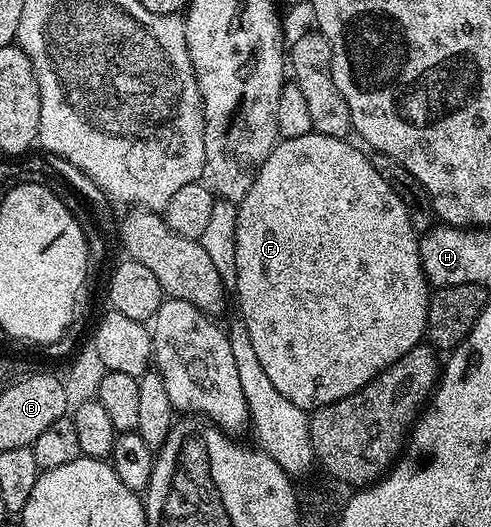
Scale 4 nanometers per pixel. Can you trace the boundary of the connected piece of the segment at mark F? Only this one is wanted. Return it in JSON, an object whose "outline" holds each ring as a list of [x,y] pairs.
{"outline":[[[314,132],[299,135],[299,139],[278,140],[277,144],[273,146],[273,150],[267,155],[263,167],[259,167],[259,175],[255,175],[255,183],[251,183],[251,191],[247,191],[247,195],[237,205],[237,226],[235,227],[235,279],[237,284],[235,292],[237,292],[237,305],[241,308],[240,320],[245,322],[247,331],[251,335],[251,347],[255,347],[255,355],[259,355],[259,367],[263,367],[263,371],[267,371],[267,379],[271,379],[272,385],[285,398],[291,399],[291,403],[295,403],[295,407],[306,411],[321,409],[324,405],[330,405],[355,391],[359,391],[372,377],[379,375],[387,367],[391,367],[391,363],[395,363],[403,355],[407,355],[407,351],[411,351],[411,347],[422,344],[425,337],[431,286],[425,280],[425,272],[419,259],[419,235],[411,227],[411,219],[407,207],[403,207],[403,199],[399,199],[399,195],[395,195],[395,191],[391,191],[391,187],[387,187],[387,179],[383,179],[383,175],[379,175],[379,171],[375,171],[372,160],[368,156],[364,157],[355,146],[348,145],[349,143],[348,140],[339,137],[328,137],[322,133]]]}

